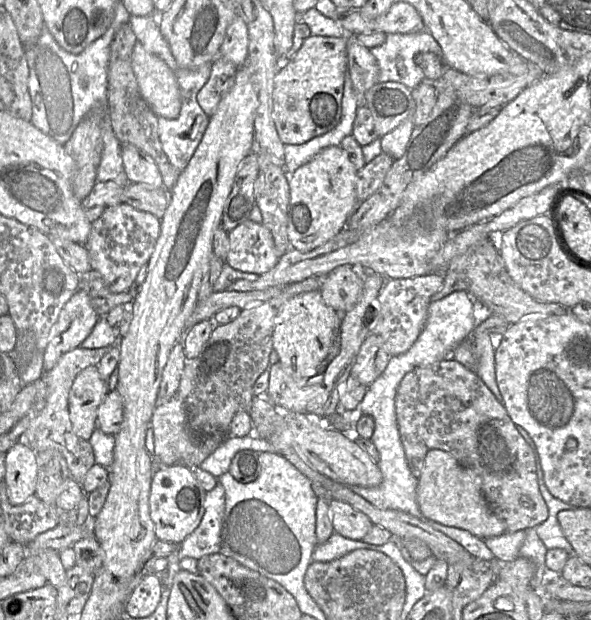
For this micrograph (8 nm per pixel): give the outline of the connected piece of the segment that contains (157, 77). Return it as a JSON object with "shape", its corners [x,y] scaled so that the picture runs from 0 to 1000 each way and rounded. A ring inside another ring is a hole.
{"shape":[[[234,66],[223,82],[223,110],[237,150],[255,177],[271,189],[299,190],[306,152],[296,115]]]}

